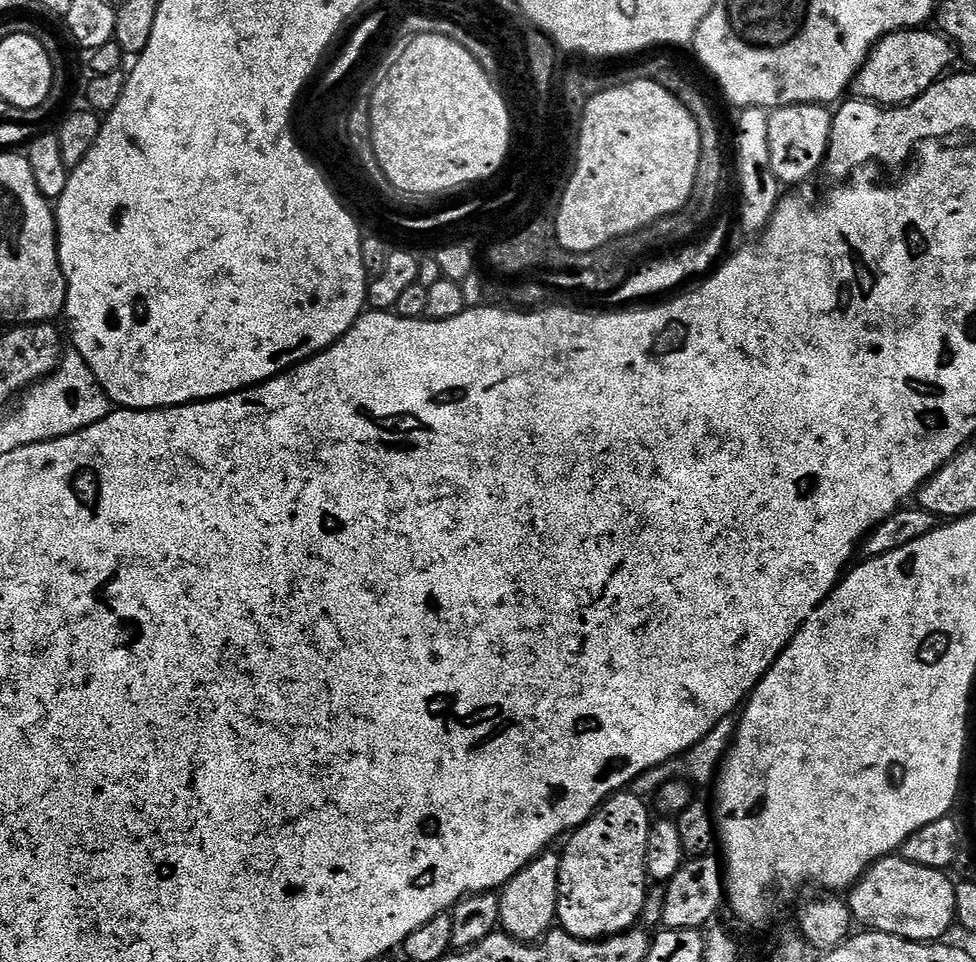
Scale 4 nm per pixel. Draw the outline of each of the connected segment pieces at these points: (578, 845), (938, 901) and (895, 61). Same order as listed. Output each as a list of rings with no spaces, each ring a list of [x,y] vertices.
[[[621,790],[612,793],[587,822],[572,830],[559,864],[556,918],[561,929],[577,939],[600,941],[609,936],[621,935],[635,925],[632,923],[643,914],[644,903],[648,900],[650,879],[647,848],[652,823],[647,804],[632,790]]]
[[[893,854],[879,862],[873,863],[866,875],[851,889],[850,908],[857,912],[862,919],[868,920],[867,927],[873,932],[885,932],[891,936],[900,936],[904,940],[918,940],[921,942],[940,942],[951,930],[952,924],[957,923],[955,883],[948,877],[947,871],[939,868],[912,864]]]
[[[901,30],[882,37],[852,81],[851,95],[874,104],[899,106],[917,100],[931,84],[941,79],[951,69],[948,67],[954,57],[954,45],[939,31],[924,31],[928,30]]]

